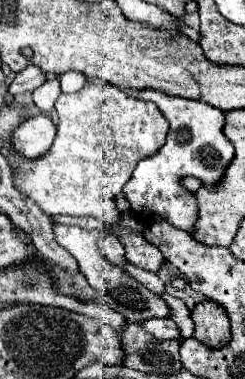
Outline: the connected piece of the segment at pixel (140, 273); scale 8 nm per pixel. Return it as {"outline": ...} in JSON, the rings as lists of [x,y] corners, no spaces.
{"outline":[[[127,263],[123,269],[125,269],[131,277],[135,277],[139,283],[143,283],[149,291],[153,291],[153,293],[157,293],[157,295],[165,293],[165,285],[163,285],[163,281],[161,281],[155,273],[151,273],[151,271],[143,271],[143,269],[139,269],[139,267],[131,265],[131,263]]]}

